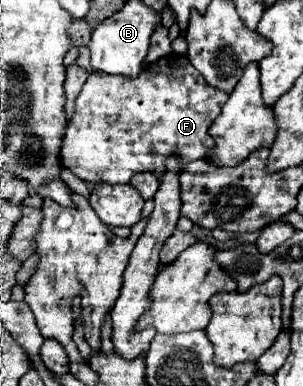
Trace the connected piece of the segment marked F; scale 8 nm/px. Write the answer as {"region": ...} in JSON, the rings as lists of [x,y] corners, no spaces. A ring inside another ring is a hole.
{"region":[[[180,54],[160,58],[158,62],[146,66],[134,80],[122,80],[122,76],[98,76],[90,72],[74,102],[74,116],[64,132],[60,154],[62,166],[84,182],[126,184],[138,172],[154,172],[154,176],[162,178],[168,156],[178,156],[184,168],[188,162],[204,158],[206,152],[210,152],[214,138],[208,134],[208,128],[220,114],[226,100],[226,92],[218,92],[218,88],[206,84],[200,72],[186,60],[186,56]]]}

